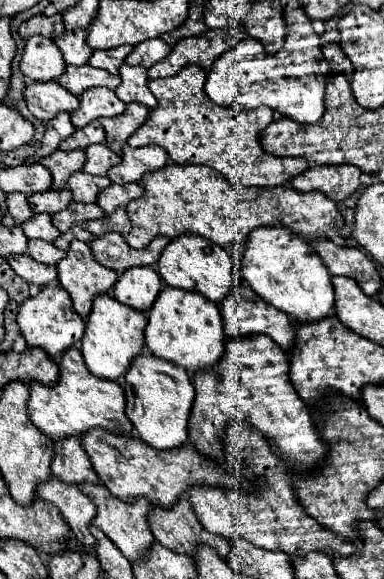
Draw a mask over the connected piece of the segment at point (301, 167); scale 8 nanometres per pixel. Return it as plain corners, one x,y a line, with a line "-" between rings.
186,66
170,78
150,80
148,86
158,100
158,108
154,108
144,126
128,138
128,144
132,148
158,144
176,164
210,166
226,176
234,186
286,186
294,176
308,170
308,162
304,158
278,158
268,156
268,152
262,150
260,134
272,122
274,114
268,106
260,106
250,112
236,112
232,108
212,104
204,92
204,84
206,72
200,66

